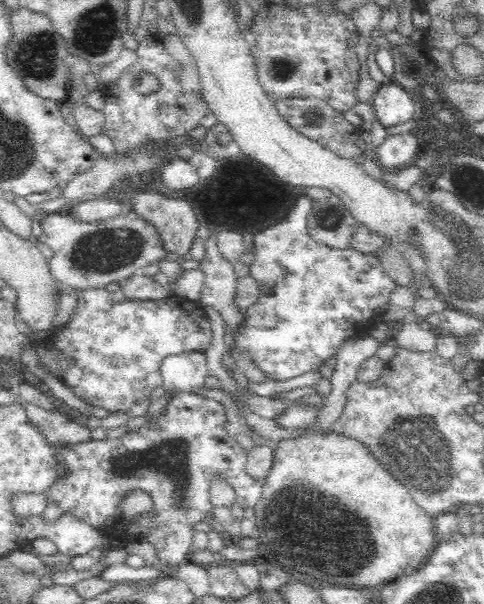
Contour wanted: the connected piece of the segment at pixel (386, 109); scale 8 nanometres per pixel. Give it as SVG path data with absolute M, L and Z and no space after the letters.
M394 81L382 83L379 92L371 101L376 119L384 127L396 127L406 123L418 113L418 106L412 95Z

